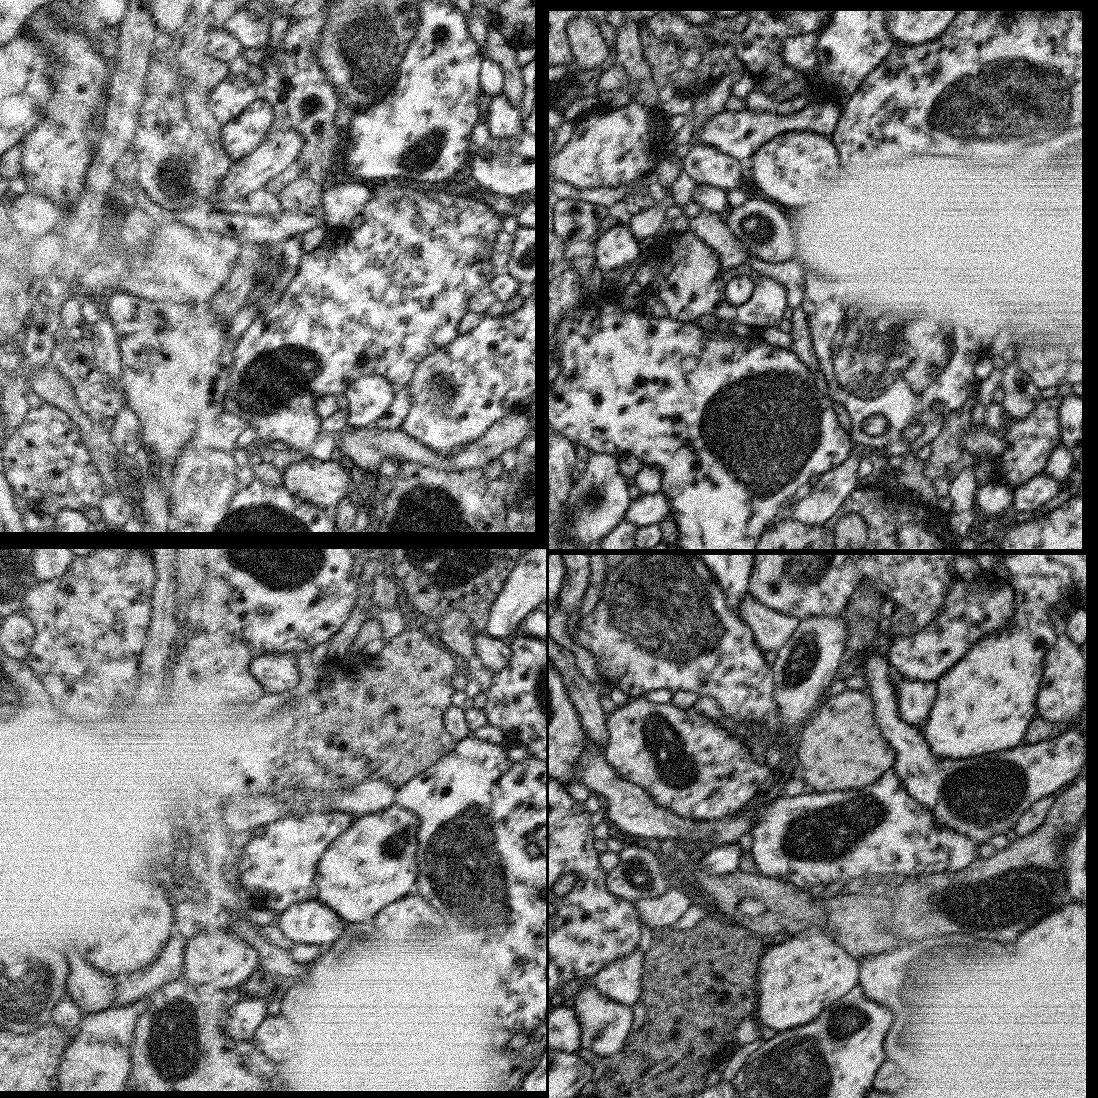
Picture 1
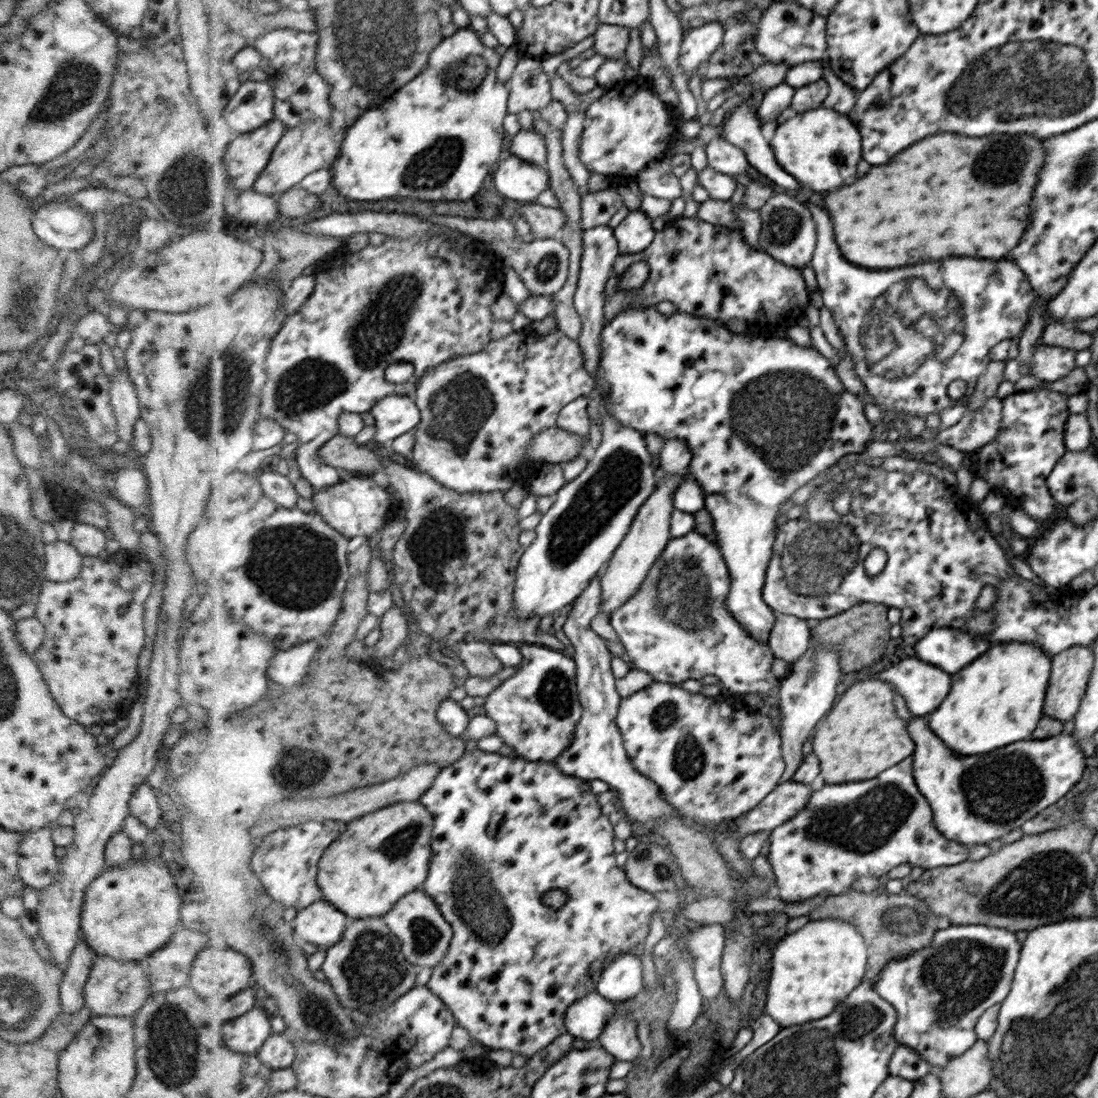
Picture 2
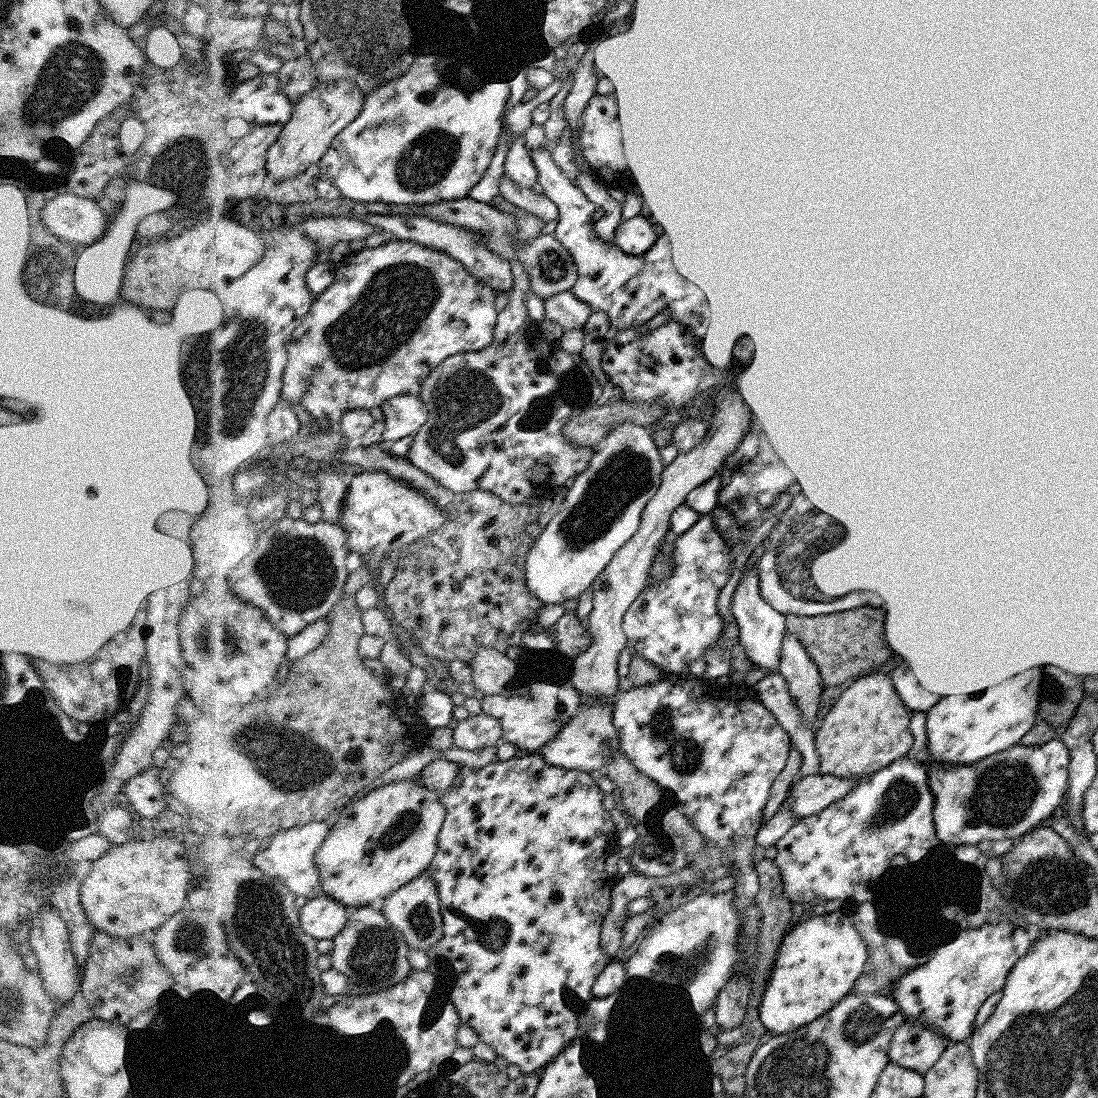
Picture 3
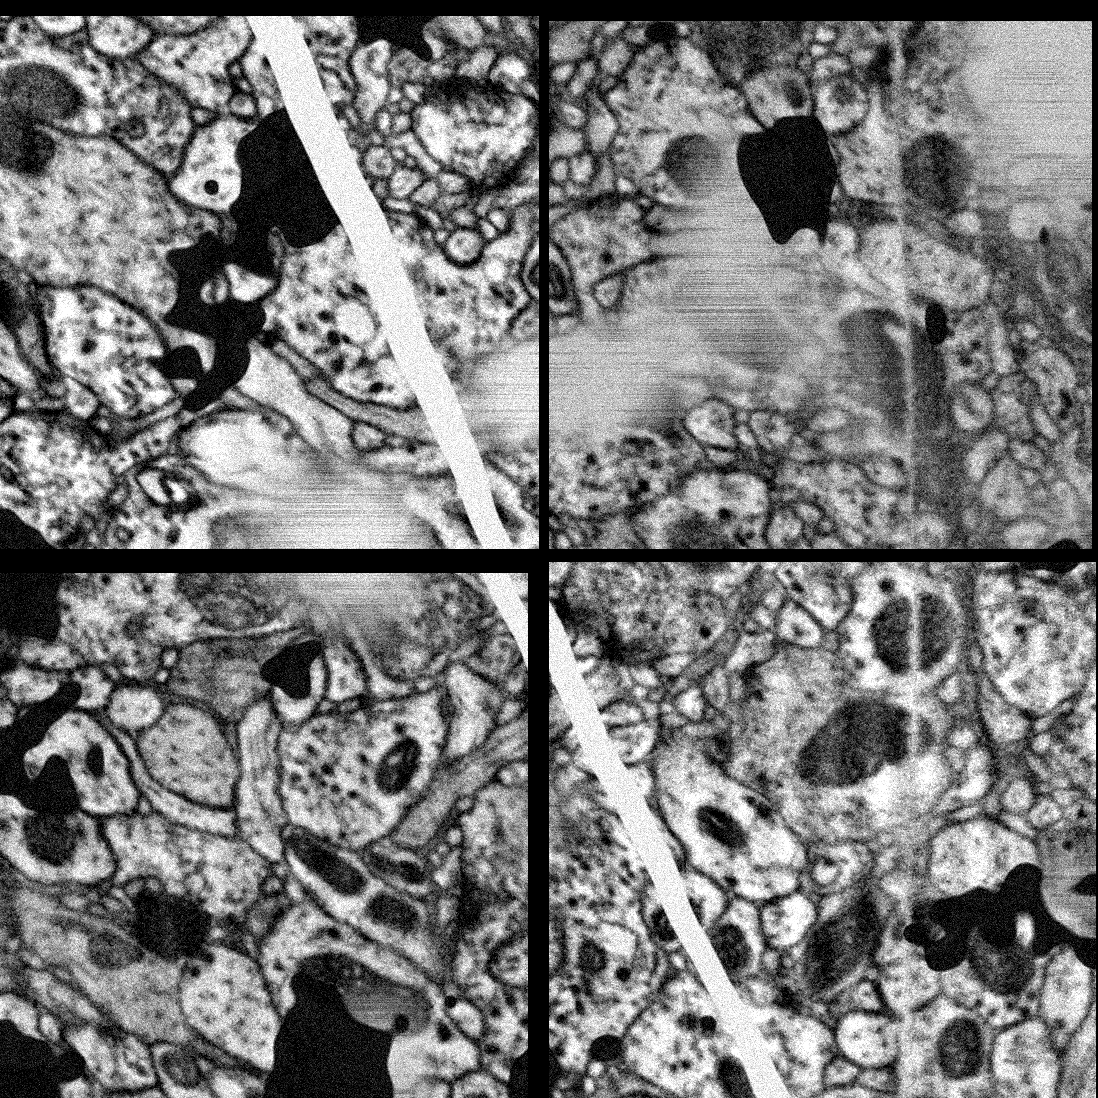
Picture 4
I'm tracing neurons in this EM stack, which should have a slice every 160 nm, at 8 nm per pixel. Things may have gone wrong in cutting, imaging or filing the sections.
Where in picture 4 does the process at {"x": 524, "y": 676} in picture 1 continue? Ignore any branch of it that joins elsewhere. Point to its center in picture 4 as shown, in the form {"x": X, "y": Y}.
{"x": 619, "y": 714}

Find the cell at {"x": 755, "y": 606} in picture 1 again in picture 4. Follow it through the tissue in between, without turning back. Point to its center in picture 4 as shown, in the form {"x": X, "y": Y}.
{"x": 261, "y": 820}

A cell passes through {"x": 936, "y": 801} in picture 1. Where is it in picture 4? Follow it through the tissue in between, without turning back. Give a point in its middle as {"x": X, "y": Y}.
{"x": 51, "y": 843}

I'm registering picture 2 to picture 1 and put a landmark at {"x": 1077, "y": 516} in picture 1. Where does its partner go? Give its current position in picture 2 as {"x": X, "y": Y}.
{"x": 1093, "y": 505}

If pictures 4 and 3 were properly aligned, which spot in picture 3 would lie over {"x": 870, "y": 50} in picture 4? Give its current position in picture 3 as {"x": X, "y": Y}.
{"x": 242, "y": 39}

